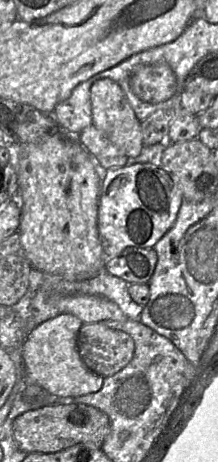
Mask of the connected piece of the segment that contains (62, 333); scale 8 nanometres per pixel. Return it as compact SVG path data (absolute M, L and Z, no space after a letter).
M61 313L37 325L22 347L26 374L38 385L57 397L76 397L97 392L104 377L92 372L82 361L77 348L78 333L83 322L74 315Z

